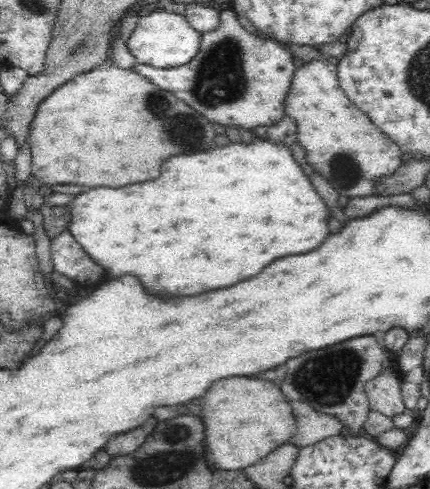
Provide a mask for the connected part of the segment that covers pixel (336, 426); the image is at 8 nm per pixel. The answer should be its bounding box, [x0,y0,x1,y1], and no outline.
[290,401,344,447]

